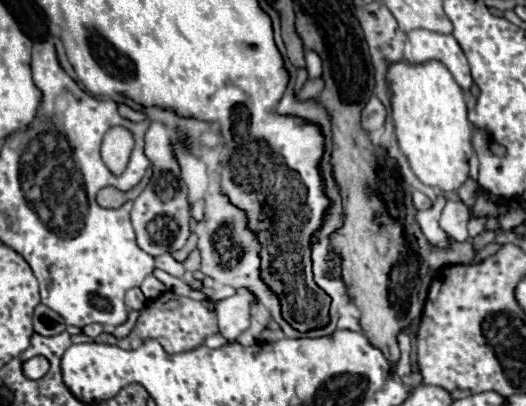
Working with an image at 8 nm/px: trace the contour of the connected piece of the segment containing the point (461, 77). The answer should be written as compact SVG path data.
M412 30L408 34L408 40L412 44L414 64L424 64L430 60L442 62L452 72L452 76L460 84L460 88L466 94L470 94L472 76L470 76L468 60L454 36L436 34L430 30Z

